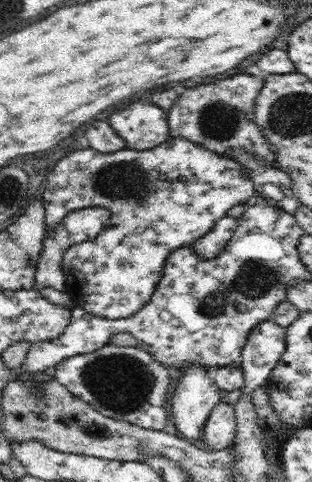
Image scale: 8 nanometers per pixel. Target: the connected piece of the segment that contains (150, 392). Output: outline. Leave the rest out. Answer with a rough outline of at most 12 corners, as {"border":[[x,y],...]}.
{"border":[[108,343],[55,365],[96,411],[166,427],[168,368]]}

